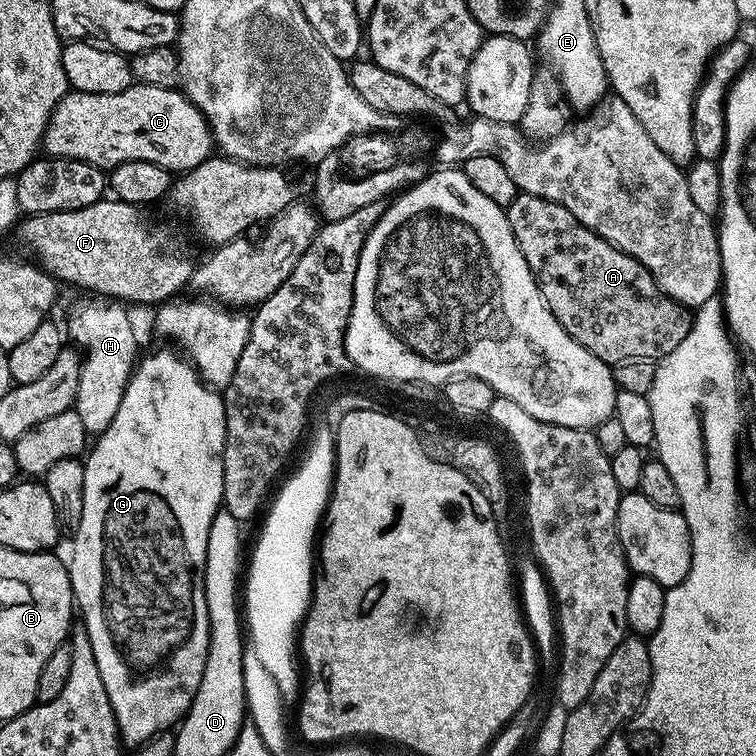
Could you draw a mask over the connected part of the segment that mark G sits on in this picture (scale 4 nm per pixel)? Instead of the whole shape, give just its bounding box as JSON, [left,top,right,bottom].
[67,348,226,746]

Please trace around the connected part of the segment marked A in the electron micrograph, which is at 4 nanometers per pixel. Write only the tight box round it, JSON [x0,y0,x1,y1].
[506,192,693,366]

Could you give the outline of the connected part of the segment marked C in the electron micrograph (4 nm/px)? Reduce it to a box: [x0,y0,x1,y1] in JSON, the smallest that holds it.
[42,83,214,174]

